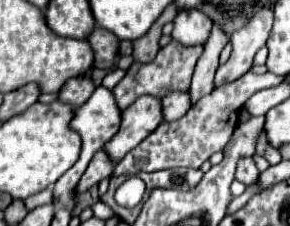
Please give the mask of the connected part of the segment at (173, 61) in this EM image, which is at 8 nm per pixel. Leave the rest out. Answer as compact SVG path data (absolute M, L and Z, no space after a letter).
M170 40L168 46L160 48L158 56L150 62L150 64L142 64L142 62L134 62L126 76L118 82L118 86L112 90L114 92L114 98L116 98L116 104L120 110L126 110L132 102L136 102L136 98L144 96L144 94L150 94L154 98L164 98L166 94L172 94L172 92L186 92L190 88L190 78L194 74L194 68L196 68L196 62L198 58L202 56L204 48L202 46L194 46L194 48L186 48L182 44L178 44L176 40Z

